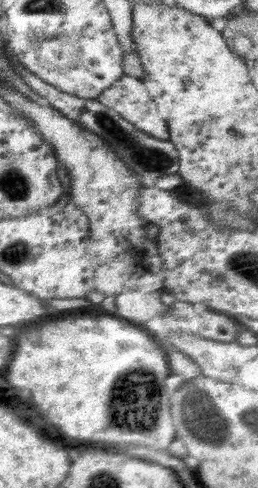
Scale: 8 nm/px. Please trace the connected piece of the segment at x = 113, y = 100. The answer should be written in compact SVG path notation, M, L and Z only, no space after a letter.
M121 76L95 99L121 114L146 134L165 141L169 140L168 125L159 114L160 106L154 104L154 98L148 94L147 87L141 79Z

